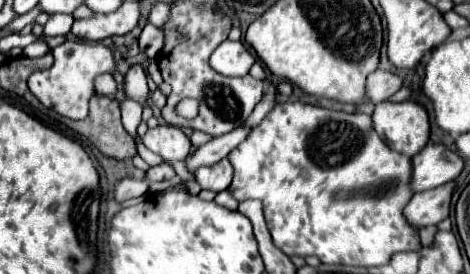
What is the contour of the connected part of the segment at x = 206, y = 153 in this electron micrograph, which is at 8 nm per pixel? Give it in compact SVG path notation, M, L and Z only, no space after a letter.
M237 127L233 129L231 133L227 135L221 135L221 137L215 137L213 141L201 145L193 155L189 155L185 159L185 165L191 173L195 173L197 167L203 167L203 165L213 165L217 161L221 161L223 157L229 155L231 149L235 149L245 137L249 135L249 129L243 129L243 127Z

